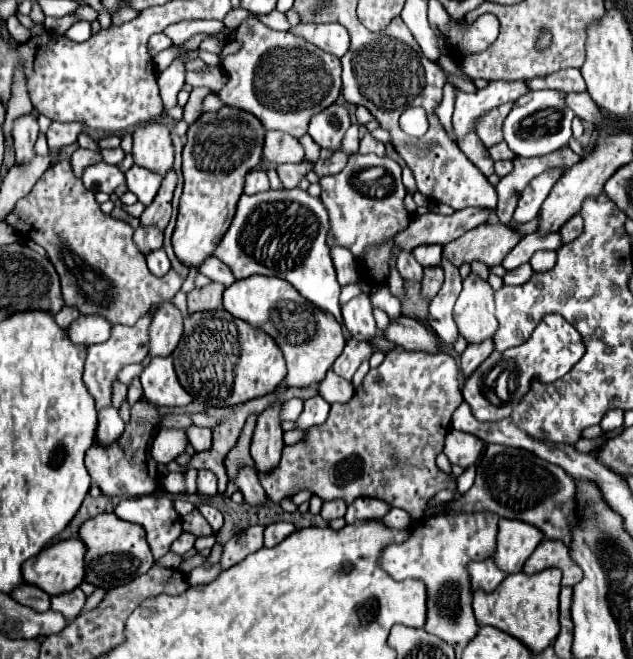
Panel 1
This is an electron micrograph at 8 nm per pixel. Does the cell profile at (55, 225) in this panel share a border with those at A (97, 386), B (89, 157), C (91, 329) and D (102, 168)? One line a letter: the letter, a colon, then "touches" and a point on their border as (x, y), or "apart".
A: touches (136, 320)
B: touches (72, 169)
C: touches (100, 315)
D: touches (84, 185)

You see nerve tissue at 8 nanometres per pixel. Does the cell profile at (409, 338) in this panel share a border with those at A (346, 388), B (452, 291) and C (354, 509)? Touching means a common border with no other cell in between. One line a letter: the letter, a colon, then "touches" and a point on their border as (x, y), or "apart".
A: apart
B: touches (436, 335)
C: apart

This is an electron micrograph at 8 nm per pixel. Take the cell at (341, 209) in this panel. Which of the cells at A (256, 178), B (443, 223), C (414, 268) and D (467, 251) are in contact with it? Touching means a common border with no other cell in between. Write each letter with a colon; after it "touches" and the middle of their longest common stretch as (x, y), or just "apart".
A: apart
B: touches (403, 229)
C: apart
D: apart

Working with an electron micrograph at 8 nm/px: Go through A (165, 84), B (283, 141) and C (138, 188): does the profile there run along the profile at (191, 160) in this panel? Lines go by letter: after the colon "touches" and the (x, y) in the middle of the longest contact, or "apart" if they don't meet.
A: apart
B: touches (262, 144)
C: apart

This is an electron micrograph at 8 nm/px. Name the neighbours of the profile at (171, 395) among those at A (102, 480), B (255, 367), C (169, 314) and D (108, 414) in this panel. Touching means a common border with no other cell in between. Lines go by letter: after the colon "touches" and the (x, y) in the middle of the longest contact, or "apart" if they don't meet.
A: touches (152, 403)
B: touches (178, 380)
C: touches (160, 356)
D: apart

